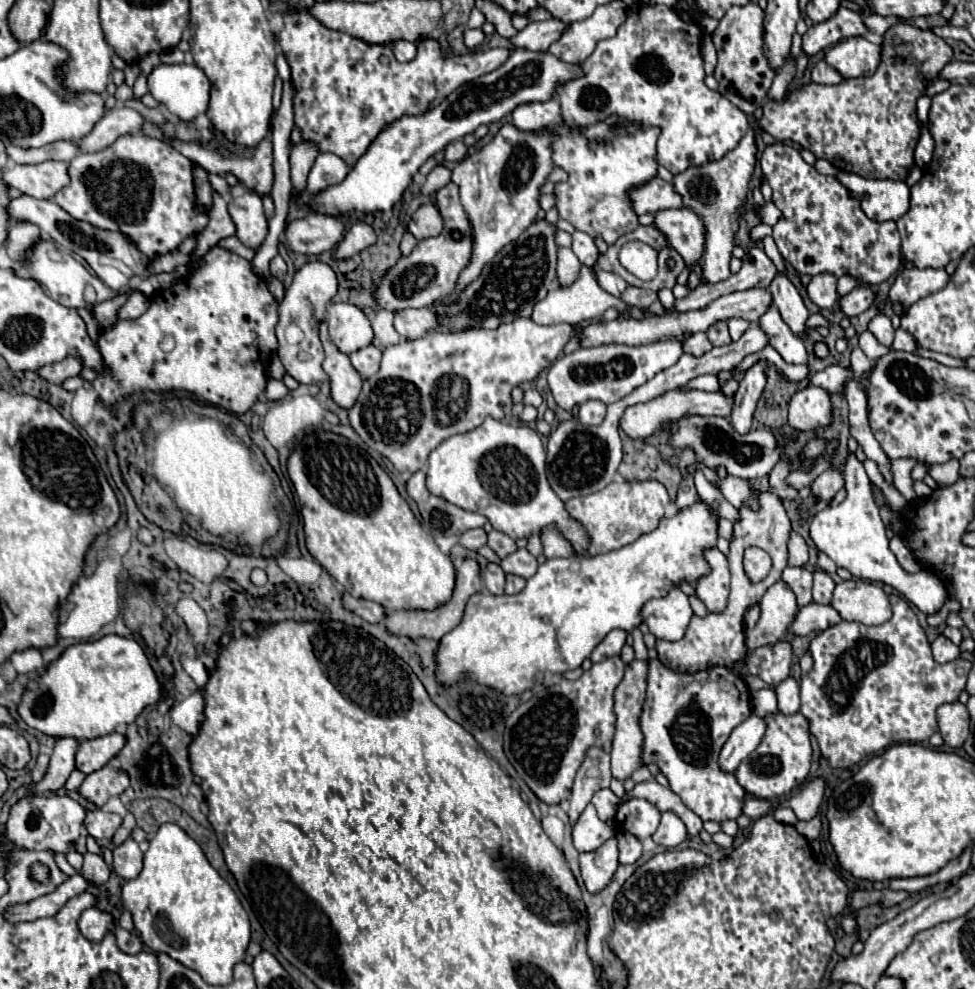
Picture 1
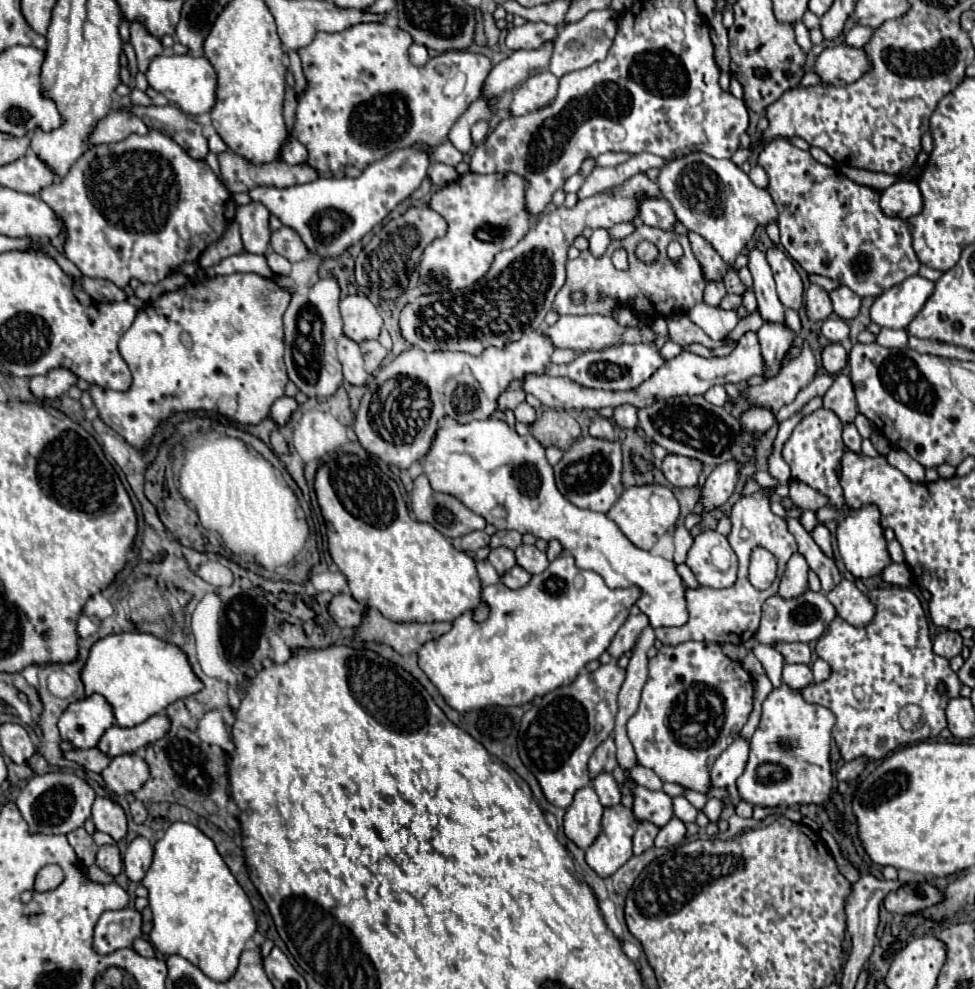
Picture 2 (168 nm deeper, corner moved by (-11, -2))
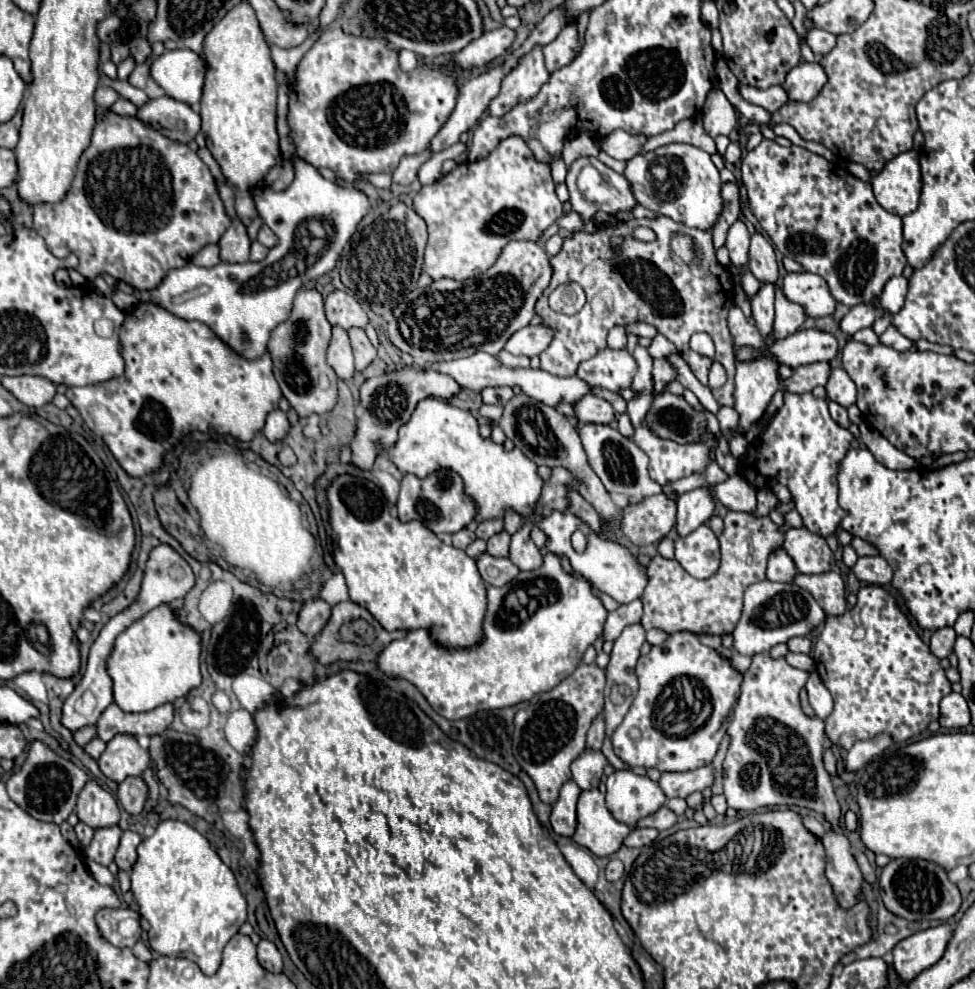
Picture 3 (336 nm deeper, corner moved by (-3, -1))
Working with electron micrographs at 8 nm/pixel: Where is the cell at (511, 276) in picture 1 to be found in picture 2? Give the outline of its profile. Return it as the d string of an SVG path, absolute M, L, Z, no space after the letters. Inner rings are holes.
M638 173L604 195L580 199L572 209L566 209L564 205L548 209L542 215L542 221L530 229L518 245L496 255L490 271L474 283L474 287L420 295L408 303L402 309L398 323L402 337L422 351L462 351L468 355L480 355L490 345L506 347L506 343L520 339L524 331L540 329L544 315L552 307L554 295L564 285L566 251L574 237L586 227L610 229L616 223L634 219L642 195L658 197L660 191L654 181Z

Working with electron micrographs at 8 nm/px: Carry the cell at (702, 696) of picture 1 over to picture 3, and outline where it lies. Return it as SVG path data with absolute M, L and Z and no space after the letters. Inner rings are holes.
M678 632L670 634L664 644L652 646L650 654L640 656L636 664L636 676L640 682L640 690L612 736L612 746L618 758L622 758L630 766L656 768L660 772L688 772L696 770L704 764L710 764L718 752L718 744L724 736L724 724L730 718L736 700L740 696L742 674L730 666L730 660L720 656L714 648L708 648L700 642L694 632ZM638 728L640 738L634 740L630 730Z

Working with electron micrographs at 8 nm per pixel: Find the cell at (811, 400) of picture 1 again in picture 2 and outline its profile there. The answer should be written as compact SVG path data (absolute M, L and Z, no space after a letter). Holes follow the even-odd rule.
M838 373L834 377L832 387L826 391L824 395L824 407L832 409L842 423L852 423L858 407L856 407L856 399L854 399L854 387L848 375Z

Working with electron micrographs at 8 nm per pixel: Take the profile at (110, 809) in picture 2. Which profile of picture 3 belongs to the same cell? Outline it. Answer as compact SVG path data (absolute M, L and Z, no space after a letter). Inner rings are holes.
M90 780L82 788L82 792L78 796L78 804L76 804L76 814L78 814L80 822L88 824L94 830L112 828L120 820L118 802L114 800L112 794L108 794L104 788L100 788L94 780Z

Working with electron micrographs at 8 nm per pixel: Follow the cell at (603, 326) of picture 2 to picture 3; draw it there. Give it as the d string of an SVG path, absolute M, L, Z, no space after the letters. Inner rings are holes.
M526 326L522 330L518 330L518 334L514 334L510 338L510 342L506 344L506 350L510 354L524 354L524 356L538 356L540 352L544 352L550 342L554 340L556 330L550 326Z

